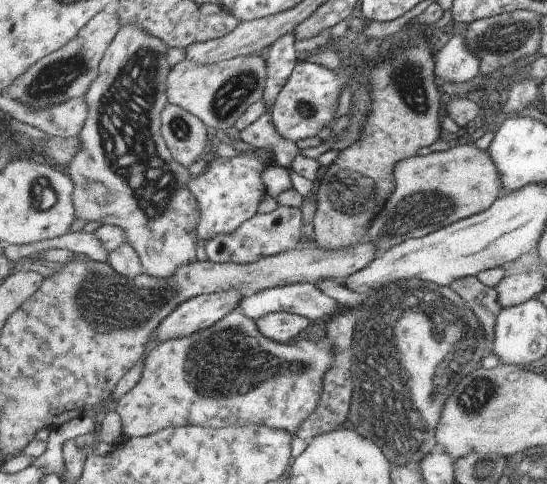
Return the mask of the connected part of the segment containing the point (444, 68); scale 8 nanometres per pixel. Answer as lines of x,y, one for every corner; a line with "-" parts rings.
463,27
436,52
435,76
437,85
442,83
466,83
480,75
479,61
463,41

